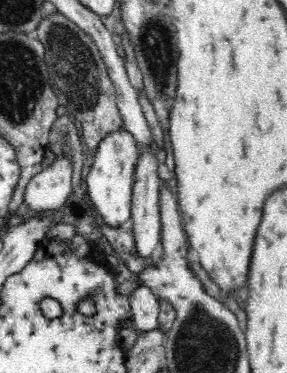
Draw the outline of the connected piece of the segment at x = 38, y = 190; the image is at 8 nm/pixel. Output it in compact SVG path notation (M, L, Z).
M63 152L31 180L26 187L25 204L36 213L57 214L72 192L71 180L73 160Z

